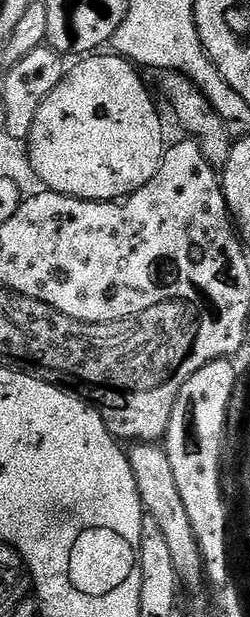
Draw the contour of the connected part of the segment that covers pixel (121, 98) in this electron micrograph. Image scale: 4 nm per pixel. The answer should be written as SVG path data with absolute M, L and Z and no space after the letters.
M93 53L73 63L76 64L65 70L58 89L42 101L38 117L34 117L34 129L30 129L26 140L30 164L49 191L103 203L126 199L142 189L142 185L158 173L158 165L162 165L166 142L160 111L143 77L139 75L141 72L121 55Z

